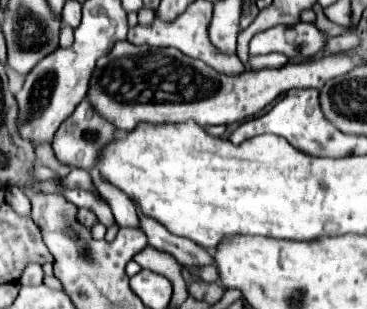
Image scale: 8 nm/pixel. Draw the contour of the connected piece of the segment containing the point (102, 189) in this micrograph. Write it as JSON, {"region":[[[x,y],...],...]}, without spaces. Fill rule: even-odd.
{"region":[[[93,168],[89,174],[91,174],[91,180],[95,180],[95,188],[97,188],[99,196],[113,210],[115,222],[121,228],[125,228],[125,226],[139,228],[139,218],[137,218],[137,212],[135,212],[135,206],[133,206],[131,198],[125,192],[119,192],[119,188],[115,188],[113,184],[107,184],[107,180],[103,180],[103,176],[97,168]]]}

